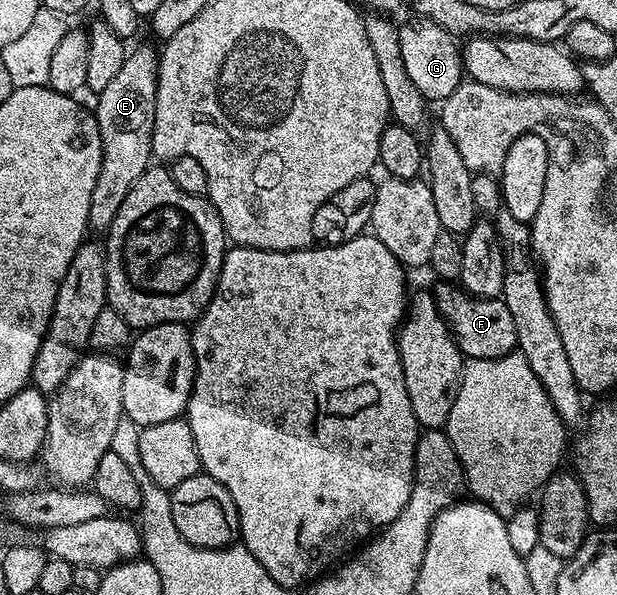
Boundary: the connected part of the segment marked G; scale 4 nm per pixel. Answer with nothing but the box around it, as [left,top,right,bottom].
[399,16,465,104]

